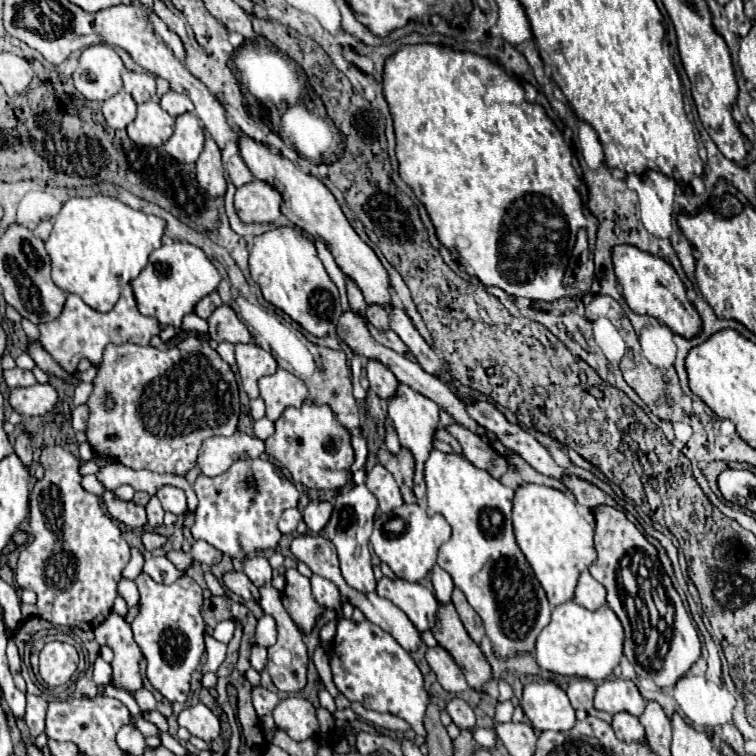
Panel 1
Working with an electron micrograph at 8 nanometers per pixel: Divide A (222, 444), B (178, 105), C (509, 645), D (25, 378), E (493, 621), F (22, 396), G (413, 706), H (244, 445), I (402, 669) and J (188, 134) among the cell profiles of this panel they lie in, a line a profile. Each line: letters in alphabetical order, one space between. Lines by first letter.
A H
B
C E
D
F
G I
J

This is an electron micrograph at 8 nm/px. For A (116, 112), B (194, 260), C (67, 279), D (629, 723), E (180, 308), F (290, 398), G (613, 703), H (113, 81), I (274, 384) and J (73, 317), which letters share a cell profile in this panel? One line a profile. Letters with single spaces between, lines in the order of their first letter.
A
B E
C
D
F I
G
H
J

